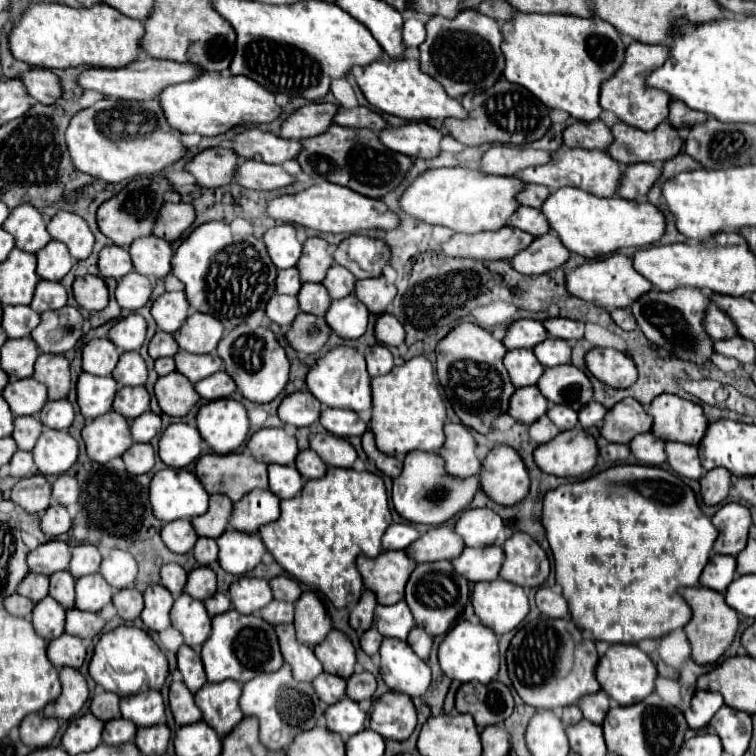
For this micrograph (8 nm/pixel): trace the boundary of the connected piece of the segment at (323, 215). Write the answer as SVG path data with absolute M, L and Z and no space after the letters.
M319 182L299 194L285 194L269 202L267 208L269 216L287 224L299 224L305 228L313 228L319 232L331 232L331 234L355 234L359 230L395 230L399 228L399 216L391 212L381 200L367 198L363 194L357 194L345 186L333 184L333 182Z

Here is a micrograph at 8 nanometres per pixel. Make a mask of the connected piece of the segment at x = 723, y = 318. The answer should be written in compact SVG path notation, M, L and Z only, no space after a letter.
M713 302L709 304L705 314L705 330L713 340L727 340L739 334L733 320L723 310L719 310L719 306Z

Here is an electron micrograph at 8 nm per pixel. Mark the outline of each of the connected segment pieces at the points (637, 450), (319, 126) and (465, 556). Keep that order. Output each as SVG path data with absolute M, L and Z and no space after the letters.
M651 432L647 434L639 434L633 438L633 444L629 444L635 458L641 464L651 464L651 466L659 466L665 462L665 450L663 450L663 442L659 438L655 438Z
M307 104L281 124L281 136L305 140L311 136L325 134L325 130L329 130L329 126L333 124L335 110L337 106L333 104Z
M485 546L485 548L465 548L461 556L451 560L457 574L463 574L469 582L495 580L503 564L503 548Z

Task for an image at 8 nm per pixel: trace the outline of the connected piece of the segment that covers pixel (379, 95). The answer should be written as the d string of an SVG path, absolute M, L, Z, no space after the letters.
M391 60L387 62L373 62L365 66L363 74L357 78L357 84L371 106L375 106L381 112L399 116L403 120L435 120L435 118L467 118L467 110L451 98L439 82L435 82L429 74L423 74L419 70L417 60Z

